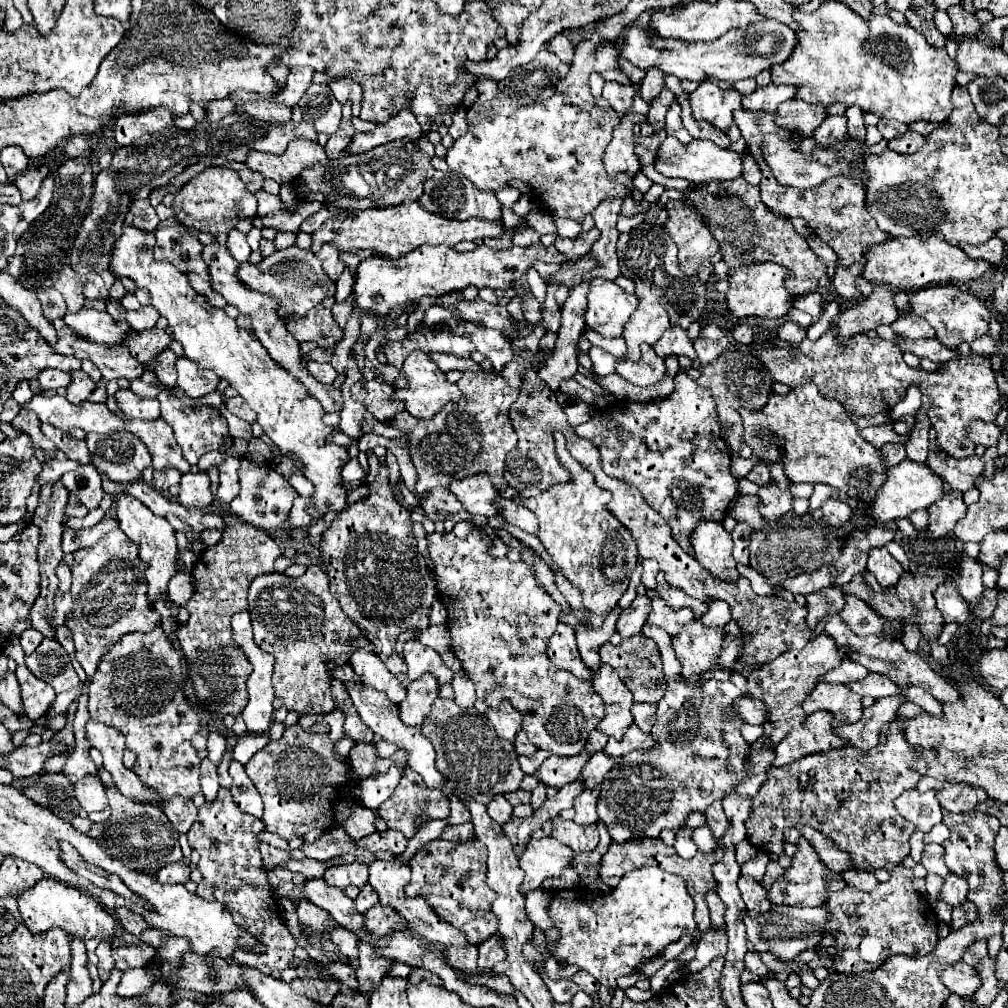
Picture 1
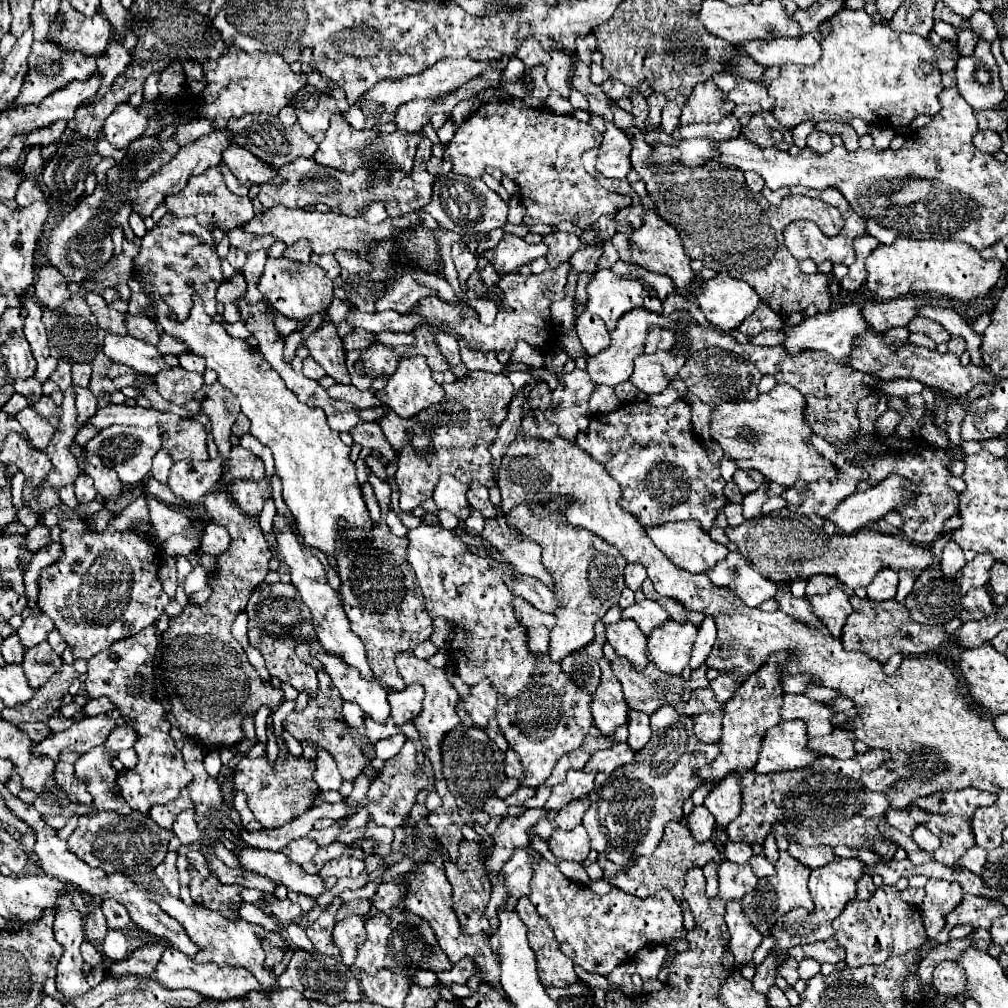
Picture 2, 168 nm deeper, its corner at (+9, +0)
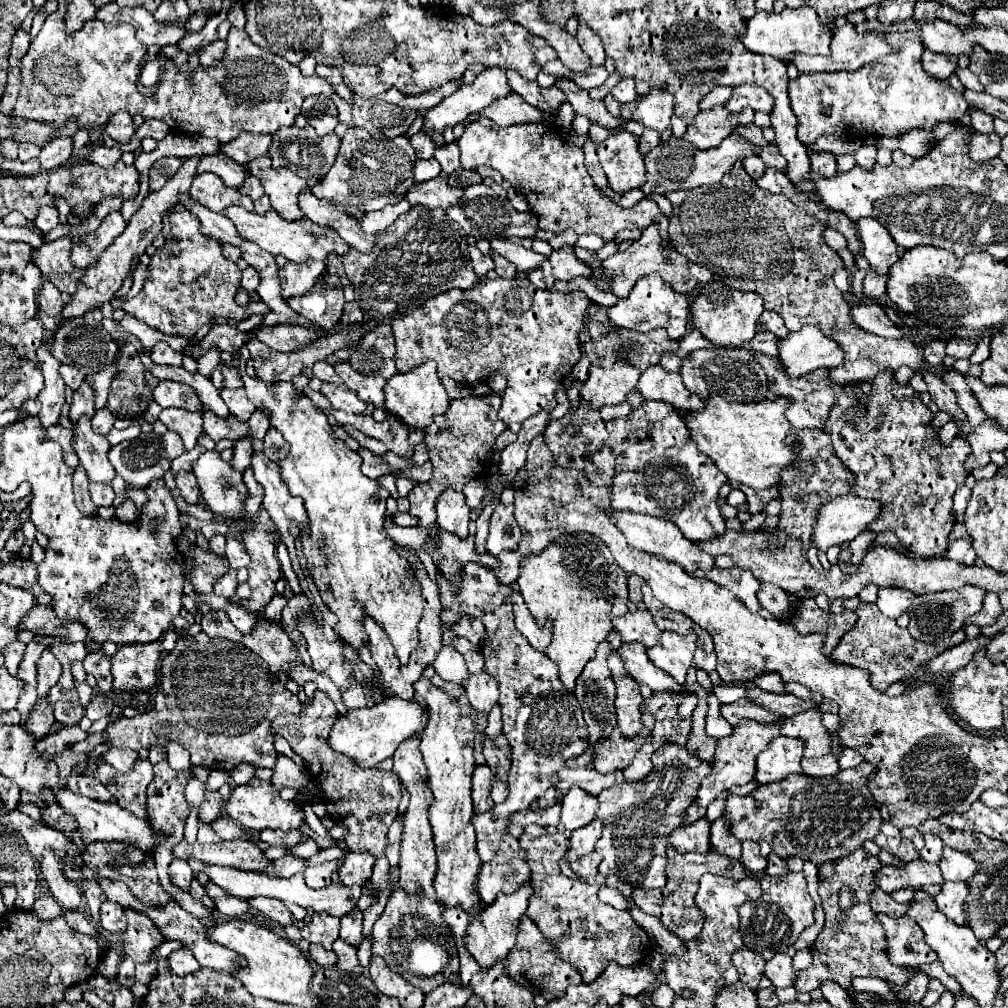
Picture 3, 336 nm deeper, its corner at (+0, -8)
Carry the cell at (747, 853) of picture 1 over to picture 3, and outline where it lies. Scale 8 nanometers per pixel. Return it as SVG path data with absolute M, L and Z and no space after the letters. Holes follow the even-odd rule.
M744 841L742 843L742 859L740 861L742 861L742 865L746 867L746 871L750 875L762 875L766 865L768 865L766 857L760 855L758 843L752 843L752 841Z

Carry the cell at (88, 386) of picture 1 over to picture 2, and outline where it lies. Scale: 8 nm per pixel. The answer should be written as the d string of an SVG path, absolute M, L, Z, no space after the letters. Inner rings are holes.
M75 385L75 407L77 407L77 421L85 423L85 419L95 415L97 399L95 399L95 395L91 395L89 389Z

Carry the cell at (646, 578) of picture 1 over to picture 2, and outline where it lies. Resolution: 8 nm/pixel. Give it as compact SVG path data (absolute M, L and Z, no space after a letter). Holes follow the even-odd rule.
M627 565L625 567L625 585L631 591L639 591L641 589L641 583L645 579L647 579L647 573L645 573L645 567L643 565Z

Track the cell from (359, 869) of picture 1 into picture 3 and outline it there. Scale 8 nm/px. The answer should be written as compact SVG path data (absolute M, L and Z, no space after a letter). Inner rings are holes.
M348 853L342 869L340 869L340 881L344 885L364 885L364 881L370 879L372 867L374 867L374 857L368 853Z

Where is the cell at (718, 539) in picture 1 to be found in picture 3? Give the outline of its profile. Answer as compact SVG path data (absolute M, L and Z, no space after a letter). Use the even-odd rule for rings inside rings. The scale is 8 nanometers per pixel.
M614 511L612 519L614 519L616 527L626 535L628 545L634 547L634 549L638 549L638 551L666 557L668 561L682 565L684 571L688 571L688 573L696 571L696 569L702 569L702 571L714 569L714 559L706 551L702 551L696 543L692 543L690 539L686 539L682 535L682 531L674 523L670 523L668 519L640 515L640 513L632 513L632 511Z

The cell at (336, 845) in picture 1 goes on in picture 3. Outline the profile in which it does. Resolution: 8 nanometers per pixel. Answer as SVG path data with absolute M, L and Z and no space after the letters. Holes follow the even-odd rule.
M284 855L284 857L280 857L278 861L274 861L268 869L264 869L264 875L288 879L288 877L296 875L298 871L302 871L304 867L306 867L306 861L304 861L304 859L296 859L296 857L292 857L292 855Z

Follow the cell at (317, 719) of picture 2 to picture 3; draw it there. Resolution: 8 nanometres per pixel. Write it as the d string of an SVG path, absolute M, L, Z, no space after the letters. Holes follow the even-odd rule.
M316 691L312 701L302 709L300 715L278 715L272 721L270 733L284 737L292 751L304 759L306 769L310 771L312 781L320 781L322 801L326 803L328 817L338 825L346 827L344 843L350 851L368 851L374 857L382 857L388 845L386 833L398 815L398 805L402 799L400 779L392 771L360 771L356 763L352 763L346 755L338 755L328 747L328 731L332 723L338 719L338 711L334 703L326 697L326 693Z

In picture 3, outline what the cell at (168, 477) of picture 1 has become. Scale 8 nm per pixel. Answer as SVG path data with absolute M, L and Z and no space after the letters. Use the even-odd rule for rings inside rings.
M198 447L198 449L194 449L194 451L190 451L190 453L186 453L186 455L178 457L178 459L174 459L174 461L172 461L172 473L192 471L192 463L198 459L200 453L204 453L204 447Z

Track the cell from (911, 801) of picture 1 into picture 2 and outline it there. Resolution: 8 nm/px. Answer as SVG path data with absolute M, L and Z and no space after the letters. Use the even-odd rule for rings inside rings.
M887 809L887 813L885 813L885 821L887 823L891 823L895 829L901 829L905 835L911 835L911 831L915 829L915 821L913 821L913 817L911 817L911 813L909 813L909 809Z

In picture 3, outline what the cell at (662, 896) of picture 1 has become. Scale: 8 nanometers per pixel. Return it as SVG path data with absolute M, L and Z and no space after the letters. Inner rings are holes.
M524 833L520 837L520 847L526 851L534 889L528 899L530 905L526 915L538 925L548 943L556 947L558 957L580 973L584 983L596 981L610 961L616 961L622 967L630 967L642 963L648 957L650 939L646 931L636 925L628 911L618 911L612 905L602 903L594 883L568 879L560 871L558 859L568 849L568 837L564 833L540 837Z

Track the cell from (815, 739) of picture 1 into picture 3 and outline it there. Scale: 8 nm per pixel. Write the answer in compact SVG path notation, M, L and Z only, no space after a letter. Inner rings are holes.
M782 735L772 739L772 743L756 757L754 779L760 785L768 785L786 779L786 775L800 773L802 749L804 743L800 743L798 739L788 739Z

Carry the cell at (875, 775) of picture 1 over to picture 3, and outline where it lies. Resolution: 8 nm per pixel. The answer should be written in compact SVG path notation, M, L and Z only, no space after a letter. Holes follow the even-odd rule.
M844 769L828 779L788 775L784 781L760 785L746 797L730 795L722 817L738 841L766 841L772 853L782 859L800 857L816 865L842 859L856 851L856 847L862 847L866 839L876 839L882 823L876 803L862 799L856 789L854 769Z

